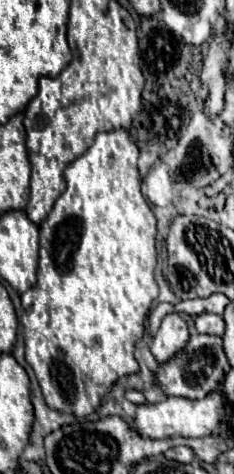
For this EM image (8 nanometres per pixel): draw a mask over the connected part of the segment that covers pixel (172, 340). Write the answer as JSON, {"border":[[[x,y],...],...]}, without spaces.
{"border":[[[168,313],[152,339],[150,351],[158,363],[164,363],[166,359],[170,359],[170,355],[174,355],[174,351],[178,351],[178,347],[182,347],[182,343],[186,343],[186,339],[188,339],[186,321],[178,313]]]}

